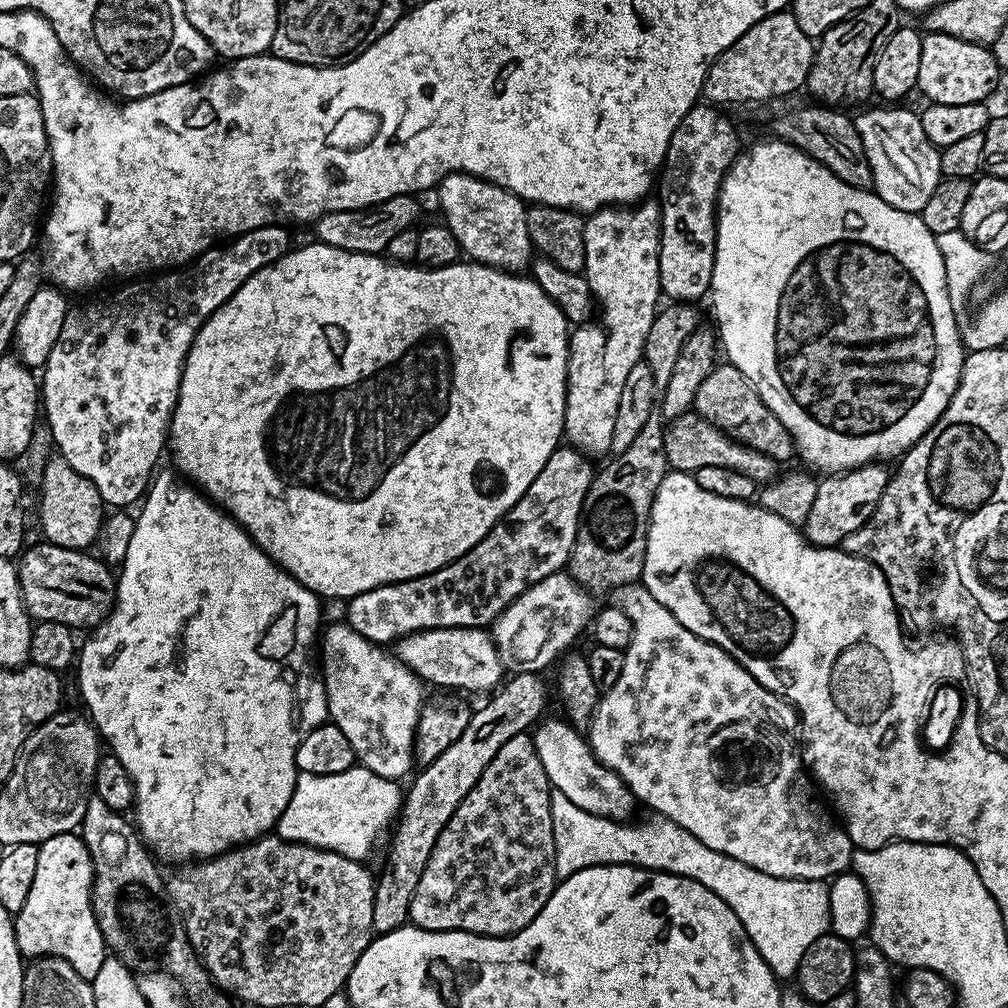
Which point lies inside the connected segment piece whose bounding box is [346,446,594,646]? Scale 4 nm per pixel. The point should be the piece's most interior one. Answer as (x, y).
(534, 539)

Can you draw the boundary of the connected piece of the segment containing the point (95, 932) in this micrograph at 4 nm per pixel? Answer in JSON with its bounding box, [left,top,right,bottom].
[14,832,106,982]

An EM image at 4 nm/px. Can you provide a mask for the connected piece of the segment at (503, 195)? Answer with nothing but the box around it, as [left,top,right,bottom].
[438,172,534,274]

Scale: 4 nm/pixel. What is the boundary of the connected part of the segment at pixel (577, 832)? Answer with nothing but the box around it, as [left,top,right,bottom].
[552,792,830,978]

